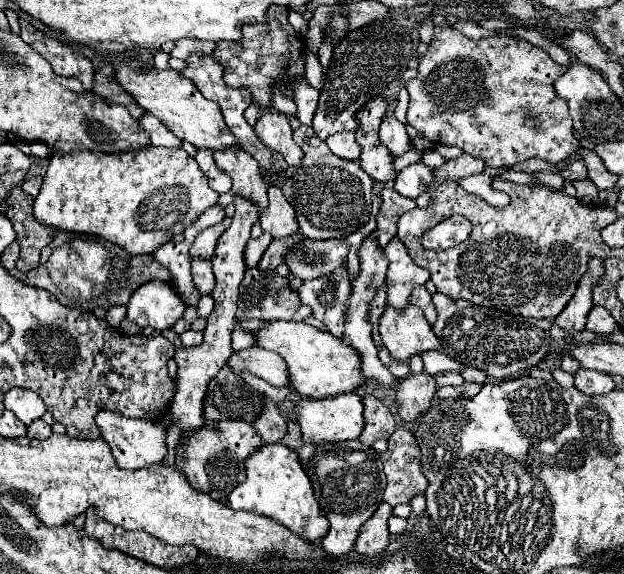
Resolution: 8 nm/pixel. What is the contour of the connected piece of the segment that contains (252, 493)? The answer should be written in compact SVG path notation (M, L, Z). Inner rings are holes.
M265 444L259 452L253 452L245 464L245 482L241 482L229 494L229 506L233 510L245 510L277 520L295 534L307 540L321 540L329 530L329 520L321 514L321 508L313 496L313 486L299 464L299 456L285 444Z

